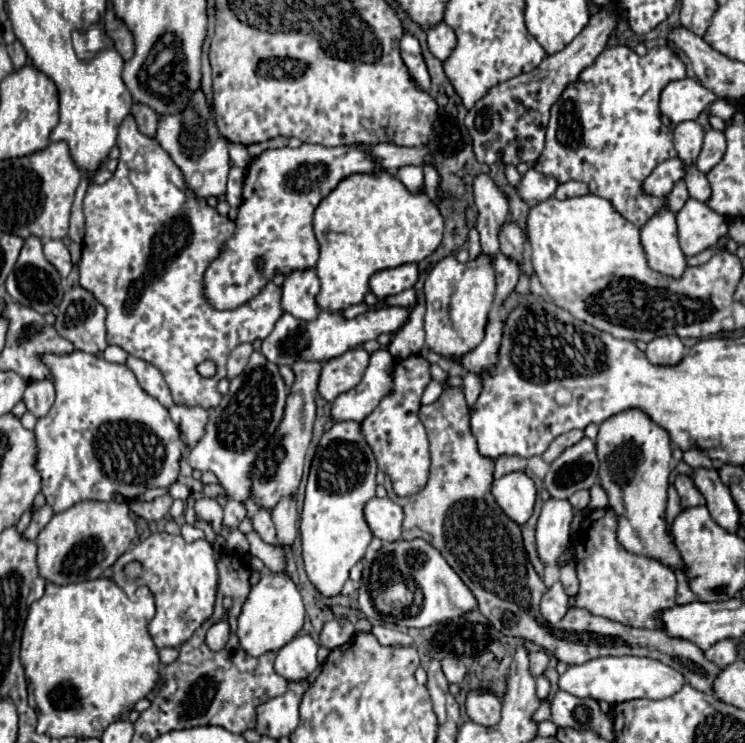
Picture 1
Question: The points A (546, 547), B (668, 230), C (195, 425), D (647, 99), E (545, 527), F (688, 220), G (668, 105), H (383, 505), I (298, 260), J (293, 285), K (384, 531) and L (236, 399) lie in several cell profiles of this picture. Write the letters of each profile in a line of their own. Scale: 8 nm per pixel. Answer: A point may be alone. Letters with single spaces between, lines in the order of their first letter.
A E
B
C
D
F
G
H K
I
J
L

